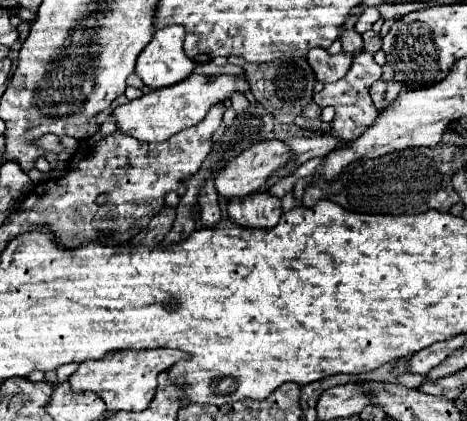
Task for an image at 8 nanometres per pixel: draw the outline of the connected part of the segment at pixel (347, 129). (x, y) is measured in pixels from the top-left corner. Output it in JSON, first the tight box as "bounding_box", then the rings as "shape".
{"bounding_box":[313,51,381,143],"shape":[[[367,51],[357,53],[355,59],[353,59],[351,69],[347,71],[347,75],[345,75],[343,79],[335,81],[335,83],[325,85],[323,91],[319,91],[319,93],[313,97],[313,101],[315,101],[319,107],[329,107],[329,105],[335,107],[335,119],[333,119],[333,123],[331,123],[329,133],[335,135],[335,137],[339,137],[343,143],[357,139],[359,133],[363,133],[363,129],[367,129],[367,125],[371,125],[371,123],[375,121],[377,113],[379,113],[379,111],[375,109],[373,101],[371,101],[371,97],[369,97],[369,87],[381,77],[381,67],[379,67],[373,59],[369,59],[369,57],[373,57],[373,55],[367,53]]]}

